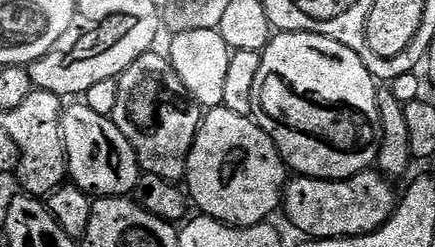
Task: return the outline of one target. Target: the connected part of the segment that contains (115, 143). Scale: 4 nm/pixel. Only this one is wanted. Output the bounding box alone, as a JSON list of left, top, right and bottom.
[63,104,141,198]

